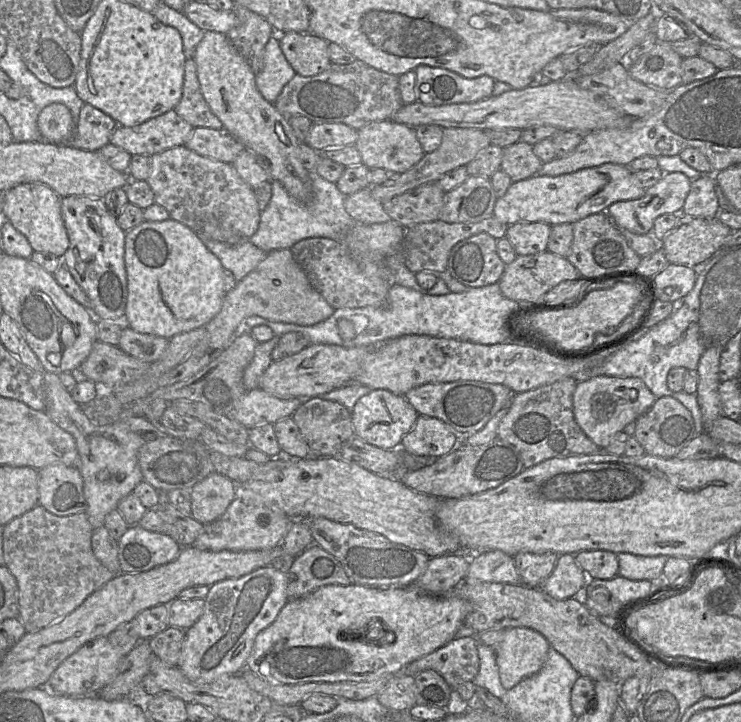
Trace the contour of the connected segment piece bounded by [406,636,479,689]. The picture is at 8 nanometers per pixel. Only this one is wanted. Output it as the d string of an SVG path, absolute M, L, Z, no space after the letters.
M476 636L454 638L437 650L410 663L406 667L406 673L416 675L424 670L434 670L455 689L460 684L474 681L479 671L477 647Z

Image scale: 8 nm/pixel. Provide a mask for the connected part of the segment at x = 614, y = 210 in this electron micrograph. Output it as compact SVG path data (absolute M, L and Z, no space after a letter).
M665 173L658 183L645 190L641 198L617 201L608 207L606 212L618 228L626 229L634 234L652 235L653 223L657 217L663 214L681 214L690 188L691 180L683 173Z

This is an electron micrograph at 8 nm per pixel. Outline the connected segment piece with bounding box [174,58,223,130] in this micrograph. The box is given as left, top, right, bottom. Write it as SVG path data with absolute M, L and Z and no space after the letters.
M193 58L186 60L183 94L174 110L194 128L204 127L217 130L223 128L222 122L211 111L201 92L197 66Z

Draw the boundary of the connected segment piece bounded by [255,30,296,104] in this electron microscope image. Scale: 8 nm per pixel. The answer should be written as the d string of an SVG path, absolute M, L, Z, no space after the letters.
M274 30L265 46L264 67L255 75L257 88L268 102L274 104L295 74L281 50L278 33Z

